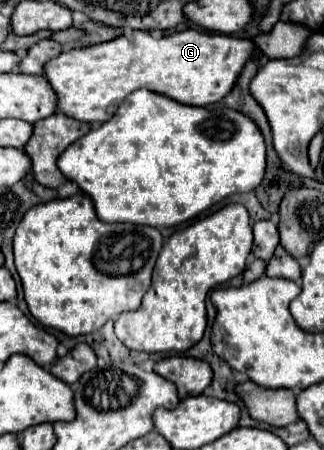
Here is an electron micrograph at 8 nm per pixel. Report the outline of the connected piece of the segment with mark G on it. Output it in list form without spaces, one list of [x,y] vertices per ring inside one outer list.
[[[182,30],[174,32],[162,38],[154,38],[148,32],[134,32],[132,38],[114,38],[110,42],[102,42],[100,46],[88,46],[84,50],[70,50],[62,52],[58,58],[46,62],[44,66],[44,78],[48,80],[50,88],[56,94],[56,108],[68,118],[74,118],[78,122],[106,122],[116,114],[118,104],[122,98],[126,98],[130,92],[146,88],[156,94],[162,94],[166,98],[172,98],[180,104],[188,106],[206,106],[222,100],[228,90],[232,90],[244,62],[254,54],[254,42],[226,36],[226,34],[210,34],[210,32],[198,32],[198,30]]]

